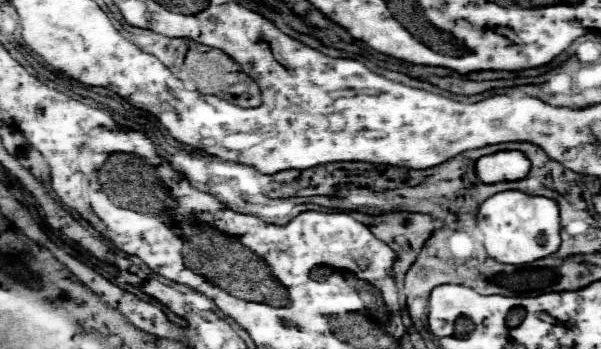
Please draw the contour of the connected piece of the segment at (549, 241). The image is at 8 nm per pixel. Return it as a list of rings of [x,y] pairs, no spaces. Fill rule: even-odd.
[[[502,191],[488,197],[478,211],[478,229],[484,235],[484,247],[488,255],[502,264],[524,265],[556,252],[561,244],[560,205],[554,199],[542,195],[528,195],[524,191]]]

